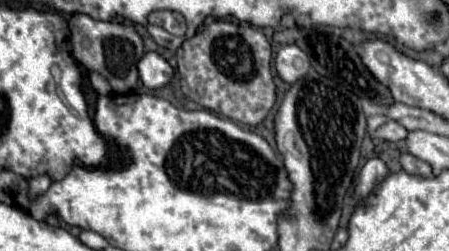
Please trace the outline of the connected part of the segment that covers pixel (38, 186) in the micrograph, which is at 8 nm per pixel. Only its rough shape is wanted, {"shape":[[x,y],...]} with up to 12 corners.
{"shape":[[50,175],[30,179],[30,193],[42,195],[52,183]]}

